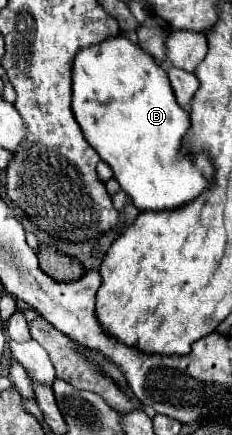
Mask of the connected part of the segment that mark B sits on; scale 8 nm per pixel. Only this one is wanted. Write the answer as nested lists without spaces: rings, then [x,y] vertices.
[[[117,35],[117,37],[111,37],[111,39],[105,39],[97,45],[91,45],[91,47],[85,47],[81,49],[75,59],[73,59],[73,99],[71,99],[71,109],[73,109],[73,115],[77,119],[77,123],[81,125],[81,131],[85,135],[85,139],[91,143],[91,147],[99,153],[99,157],[113,169],[115,173],[115,179],[119,181],[121,189],[133,199],[135,207],[139,211],[163,211],[163,209],[175,209],[175,207],[181,207],[183,203],[189,203],[197,197],[197,193],[201,193],[201,189],[207,189],[207,185],[211,183],[211,177],[213,177],[213,169],[211,169],[211,161],[209,157],[203,157],[203,155],[197,155],[193,159],[189,157],[181,157],[181,139],[185,135],[185,131],[189,129],[191,121],[189,121],[189,113],[185,109],[179,107],[179,103],[175,101],[175,95],[173,95],[173,89],[169,85],[169,77],[167,73],[155,63],[155,59],[145,53],[139,45],[131,43],[127,37],[123,35]]]

